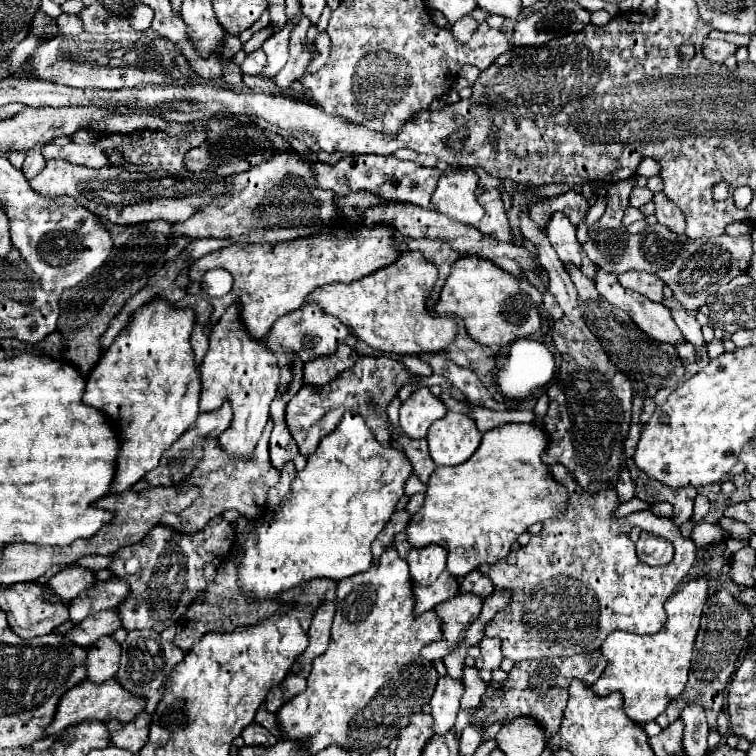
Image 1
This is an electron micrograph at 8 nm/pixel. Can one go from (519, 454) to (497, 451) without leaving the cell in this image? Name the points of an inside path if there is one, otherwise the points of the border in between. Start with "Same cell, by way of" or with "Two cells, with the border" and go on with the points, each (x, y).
Same cell, by way of (508, 453)

